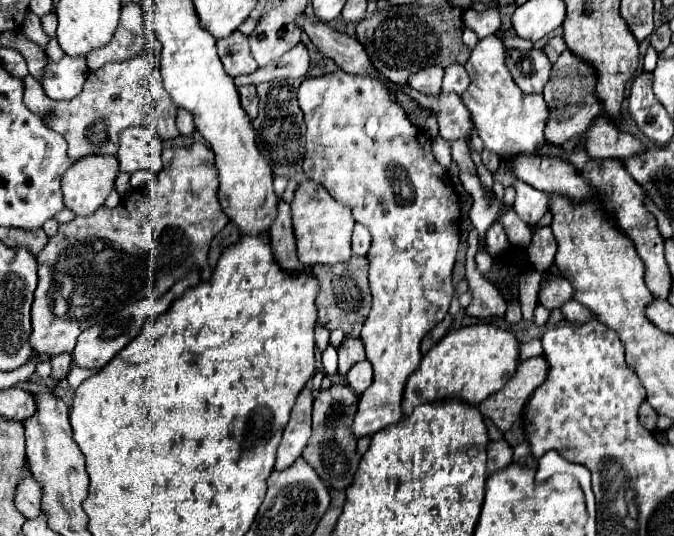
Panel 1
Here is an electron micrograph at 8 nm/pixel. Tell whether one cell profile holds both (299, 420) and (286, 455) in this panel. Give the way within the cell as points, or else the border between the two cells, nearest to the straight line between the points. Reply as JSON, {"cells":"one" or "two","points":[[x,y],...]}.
{"cells":"one","points":[[297,441]]}

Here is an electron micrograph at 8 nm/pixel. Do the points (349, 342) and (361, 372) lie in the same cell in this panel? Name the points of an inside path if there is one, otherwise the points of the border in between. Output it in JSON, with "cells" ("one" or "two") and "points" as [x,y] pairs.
{"cells":"two","points":[[344,380],[346,378],[346,375],[348,374],[348,371],[352,369],[352,367],[356,365],[356,363],[367,360]]}

